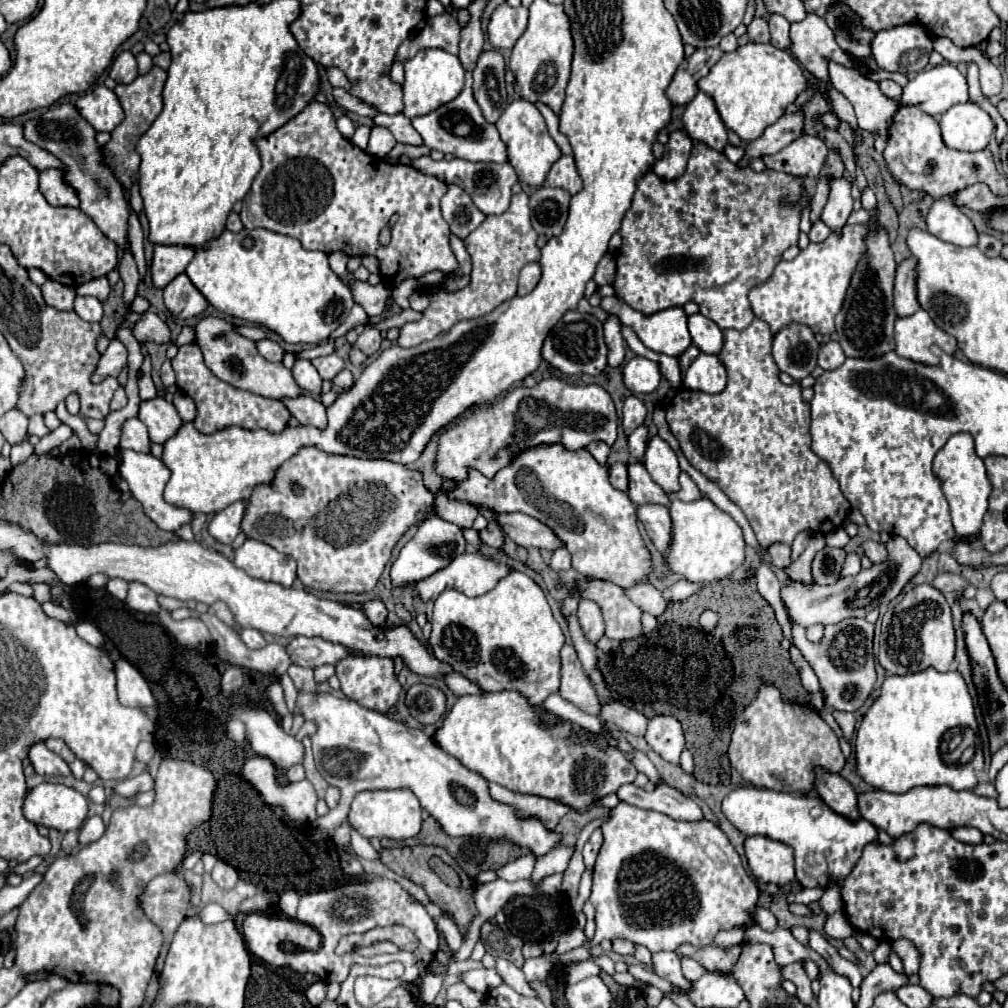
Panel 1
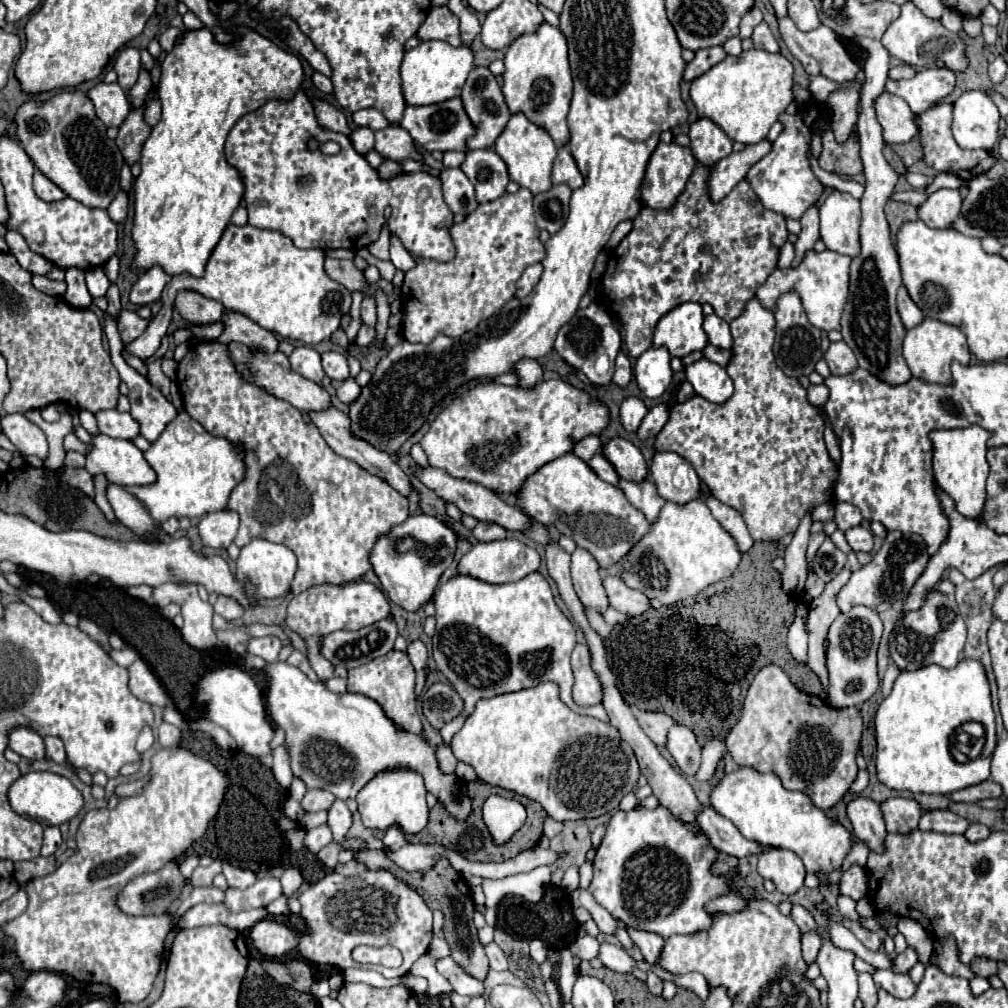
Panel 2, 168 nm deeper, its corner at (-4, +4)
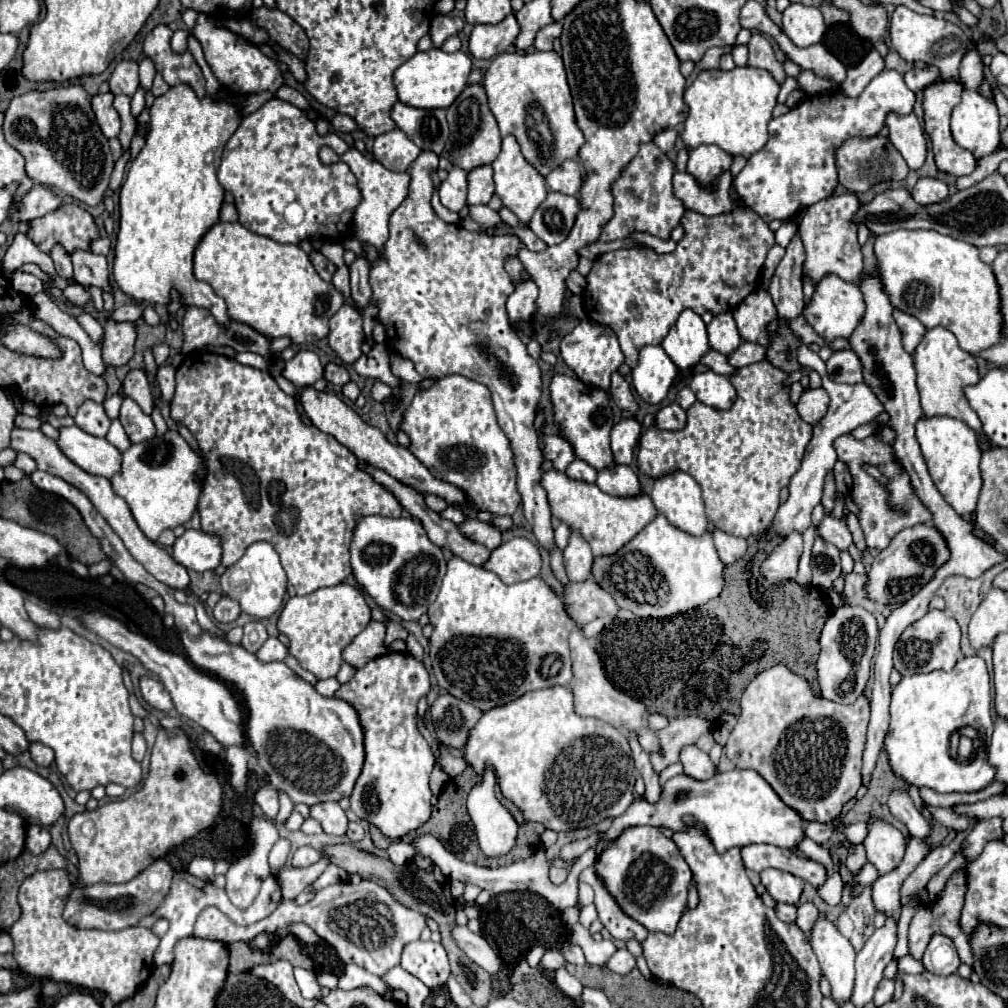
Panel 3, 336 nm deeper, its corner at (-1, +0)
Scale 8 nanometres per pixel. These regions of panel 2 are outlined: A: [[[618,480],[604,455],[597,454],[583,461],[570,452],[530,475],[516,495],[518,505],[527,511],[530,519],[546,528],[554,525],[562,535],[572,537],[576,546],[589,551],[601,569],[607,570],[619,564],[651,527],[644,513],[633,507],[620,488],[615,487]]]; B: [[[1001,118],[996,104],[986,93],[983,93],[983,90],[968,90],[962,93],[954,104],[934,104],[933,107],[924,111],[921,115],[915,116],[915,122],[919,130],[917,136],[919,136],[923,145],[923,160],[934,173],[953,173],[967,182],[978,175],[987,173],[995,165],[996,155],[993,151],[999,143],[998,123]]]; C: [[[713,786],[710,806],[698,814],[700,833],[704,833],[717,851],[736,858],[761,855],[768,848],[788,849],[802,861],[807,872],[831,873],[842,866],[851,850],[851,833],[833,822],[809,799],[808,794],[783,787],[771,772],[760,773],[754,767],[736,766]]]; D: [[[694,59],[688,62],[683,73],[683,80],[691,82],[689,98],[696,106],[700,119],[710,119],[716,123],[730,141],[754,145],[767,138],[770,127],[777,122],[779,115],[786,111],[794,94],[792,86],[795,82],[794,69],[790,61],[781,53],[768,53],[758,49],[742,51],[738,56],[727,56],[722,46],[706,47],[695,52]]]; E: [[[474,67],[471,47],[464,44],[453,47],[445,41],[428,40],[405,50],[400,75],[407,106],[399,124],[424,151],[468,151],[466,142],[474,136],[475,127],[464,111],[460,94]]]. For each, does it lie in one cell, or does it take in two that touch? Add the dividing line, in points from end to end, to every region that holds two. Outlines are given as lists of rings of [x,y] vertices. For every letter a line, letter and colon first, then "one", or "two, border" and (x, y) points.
A: two, border (586, 461), (603, 480), (614, 485)
B: two, border (953, 104), (950, 129), (955, 142), (961, 148), (984, 148), (992, 151)
C: two, border (710, 806), (727, 818), (746, 838), (766, 844), (769, 847)
D: two, border (727, 56), (708, 69), (690, 81)
E: two, border (459, 98), (448, 98), (432, 104), (407, 105)

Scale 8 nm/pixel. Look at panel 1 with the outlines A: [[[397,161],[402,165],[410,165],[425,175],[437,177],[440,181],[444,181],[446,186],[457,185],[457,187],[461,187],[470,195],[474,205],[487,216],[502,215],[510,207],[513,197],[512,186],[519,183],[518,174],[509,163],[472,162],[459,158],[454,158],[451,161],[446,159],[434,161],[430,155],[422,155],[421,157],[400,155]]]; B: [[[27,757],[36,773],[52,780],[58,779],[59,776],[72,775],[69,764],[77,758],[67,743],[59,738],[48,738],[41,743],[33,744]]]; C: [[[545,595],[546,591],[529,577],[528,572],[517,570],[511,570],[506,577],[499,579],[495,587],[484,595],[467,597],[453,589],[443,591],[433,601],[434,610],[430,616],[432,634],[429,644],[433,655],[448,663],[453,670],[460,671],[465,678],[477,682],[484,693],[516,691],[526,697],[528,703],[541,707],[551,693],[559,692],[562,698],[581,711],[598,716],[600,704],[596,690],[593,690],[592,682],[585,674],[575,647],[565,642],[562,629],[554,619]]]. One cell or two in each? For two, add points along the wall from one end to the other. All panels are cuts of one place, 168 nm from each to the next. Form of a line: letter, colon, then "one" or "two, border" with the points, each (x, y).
A: one
B: two, border (43, 741), (43, 744), (49, 750), (56, 752), (69, 763)
C: two, border (564, 641), (559, 650), (559, 691)

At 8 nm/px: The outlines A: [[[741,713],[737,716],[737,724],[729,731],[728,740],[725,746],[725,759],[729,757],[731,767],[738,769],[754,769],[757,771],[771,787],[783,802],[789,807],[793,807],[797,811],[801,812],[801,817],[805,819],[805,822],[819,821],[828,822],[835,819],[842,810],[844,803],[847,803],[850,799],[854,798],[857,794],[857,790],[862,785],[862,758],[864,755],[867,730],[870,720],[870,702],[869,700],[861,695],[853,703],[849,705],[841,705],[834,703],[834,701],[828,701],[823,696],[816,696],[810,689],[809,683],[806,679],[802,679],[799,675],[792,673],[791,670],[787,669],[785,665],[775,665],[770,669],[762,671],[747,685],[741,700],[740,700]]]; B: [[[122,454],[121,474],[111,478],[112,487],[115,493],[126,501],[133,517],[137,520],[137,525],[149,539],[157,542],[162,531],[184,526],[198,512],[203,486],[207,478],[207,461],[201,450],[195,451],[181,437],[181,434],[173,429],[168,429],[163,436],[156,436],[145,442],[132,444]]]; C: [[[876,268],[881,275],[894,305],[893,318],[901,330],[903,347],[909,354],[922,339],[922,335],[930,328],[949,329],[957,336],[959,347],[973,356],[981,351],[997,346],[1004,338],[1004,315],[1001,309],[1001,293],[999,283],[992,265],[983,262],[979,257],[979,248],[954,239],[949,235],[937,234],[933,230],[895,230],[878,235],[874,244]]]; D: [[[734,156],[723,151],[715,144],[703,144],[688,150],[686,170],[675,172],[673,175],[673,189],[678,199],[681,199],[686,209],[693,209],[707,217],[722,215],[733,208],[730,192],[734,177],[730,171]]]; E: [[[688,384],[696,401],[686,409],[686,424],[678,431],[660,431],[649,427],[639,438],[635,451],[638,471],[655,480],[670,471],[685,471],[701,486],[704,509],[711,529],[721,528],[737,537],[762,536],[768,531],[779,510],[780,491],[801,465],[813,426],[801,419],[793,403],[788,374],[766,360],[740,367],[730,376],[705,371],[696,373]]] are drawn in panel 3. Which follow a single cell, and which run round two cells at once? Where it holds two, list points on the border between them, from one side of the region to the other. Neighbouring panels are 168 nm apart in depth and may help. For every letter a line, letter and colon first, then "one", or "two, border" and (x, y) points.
A: one
B: one
C: two, border (894, 308), (900, 308), (912, 314), (926, 329)
D: two, border (685, 170), (703, 184), (710, 184), (723, 170), (729, 170)
E: two, border (730, 376), (730, 382), (735, 389), (734, 401), (730, 407), (714, 408), (696, 400)

